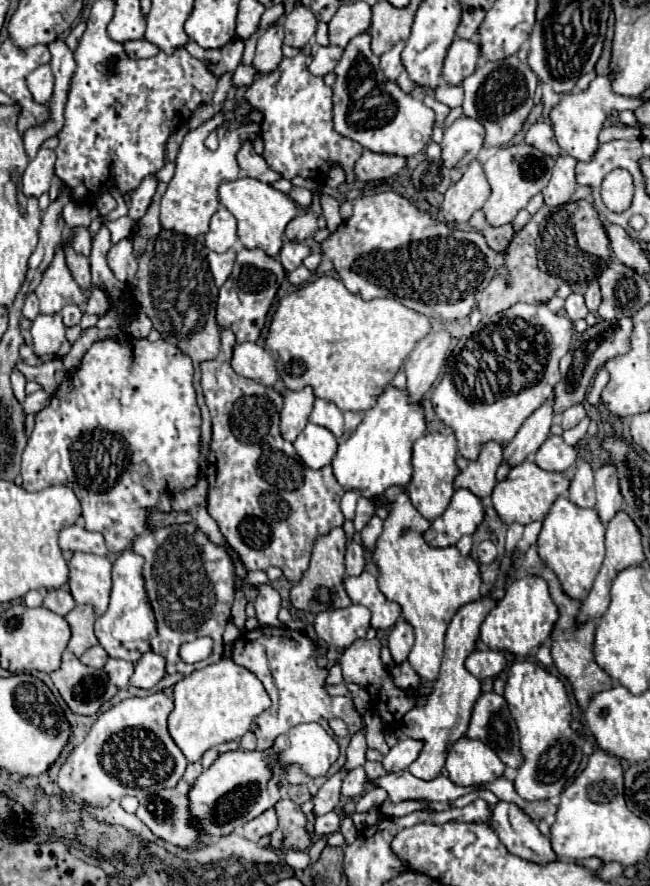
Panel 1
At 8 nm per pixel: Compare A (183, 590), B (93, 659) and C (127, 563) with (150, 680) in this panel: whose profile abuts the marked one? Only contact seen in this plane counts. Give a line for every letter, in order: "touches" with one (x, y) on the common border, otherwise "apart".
A: touches (160, 657)
B: apart
C: touches (141, 655)

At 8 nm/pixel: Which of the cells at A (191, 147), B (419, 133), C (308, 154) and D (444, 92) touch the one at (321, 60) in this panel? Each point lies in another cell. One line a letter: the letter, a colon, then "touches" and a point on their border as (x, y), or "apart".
A: apart
B: touches (339, 59)
C: touches (311, 71)
D: apart

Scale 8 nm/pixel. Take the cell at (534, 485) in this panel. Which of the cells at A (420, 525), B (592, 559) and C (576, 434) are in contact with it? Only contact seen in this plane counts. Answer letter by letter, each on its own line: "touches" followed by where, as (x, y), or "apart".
A: apart
B: touches (551, 505)
C: apart

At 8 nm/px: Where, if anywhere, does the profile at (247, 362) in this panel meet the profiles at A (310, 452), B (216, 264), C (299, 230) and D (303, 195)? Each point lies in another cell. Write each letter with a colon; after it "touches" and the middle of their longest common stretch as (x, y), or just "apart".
A: apart
B: apart
C: apart
D: apart

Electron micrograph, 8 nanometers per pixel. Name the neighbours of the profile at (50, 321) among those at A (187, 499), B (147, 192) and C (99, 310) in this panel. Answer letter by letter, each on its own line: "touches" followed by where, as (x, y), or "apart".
A: apart
B: apart
C: apart

